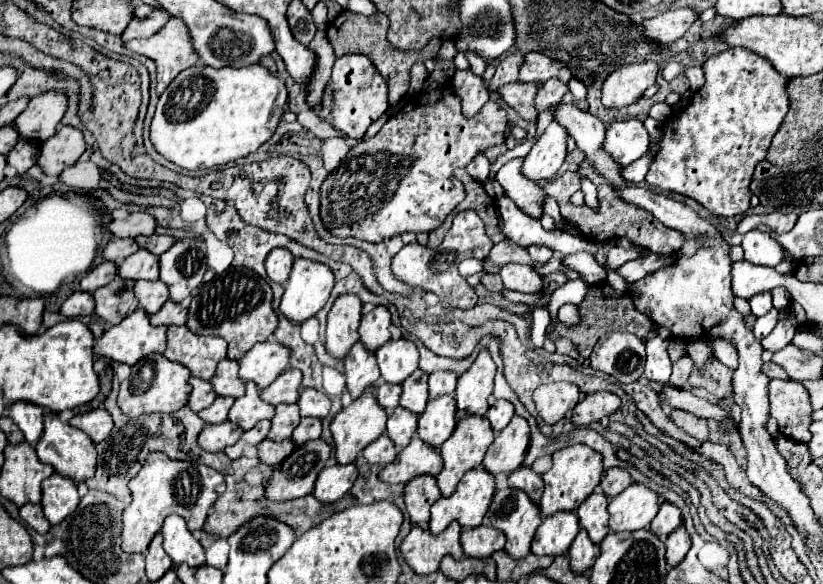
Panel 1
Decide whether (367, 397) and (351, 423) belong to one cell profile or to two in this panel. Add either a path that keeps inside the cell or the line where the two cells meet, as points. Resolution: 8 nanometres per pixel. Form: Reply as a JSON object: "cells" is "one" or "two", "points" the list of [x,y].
{"cells":"one","points":[[361,410]]}

